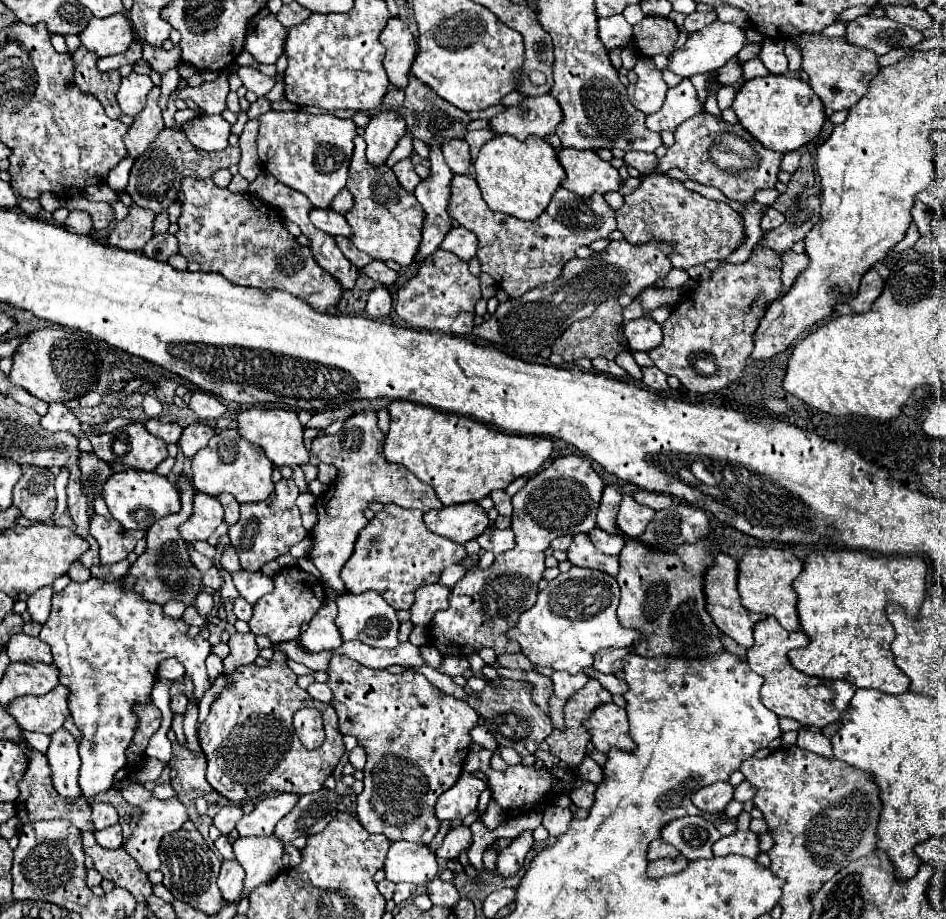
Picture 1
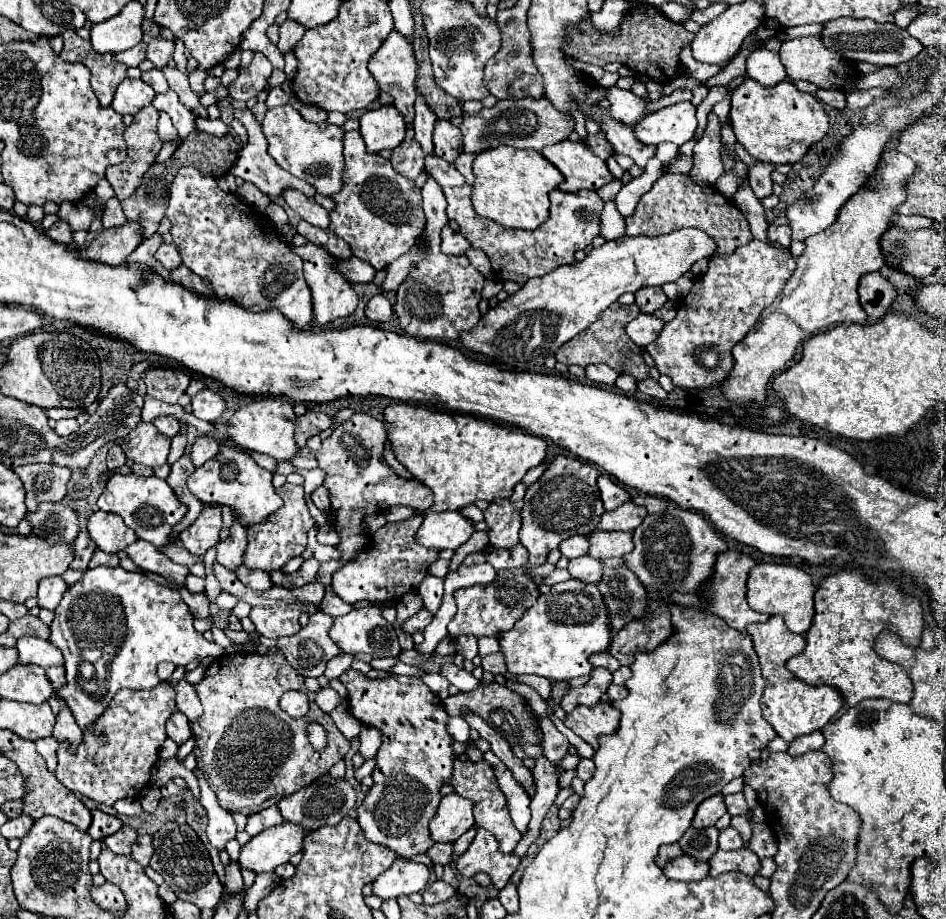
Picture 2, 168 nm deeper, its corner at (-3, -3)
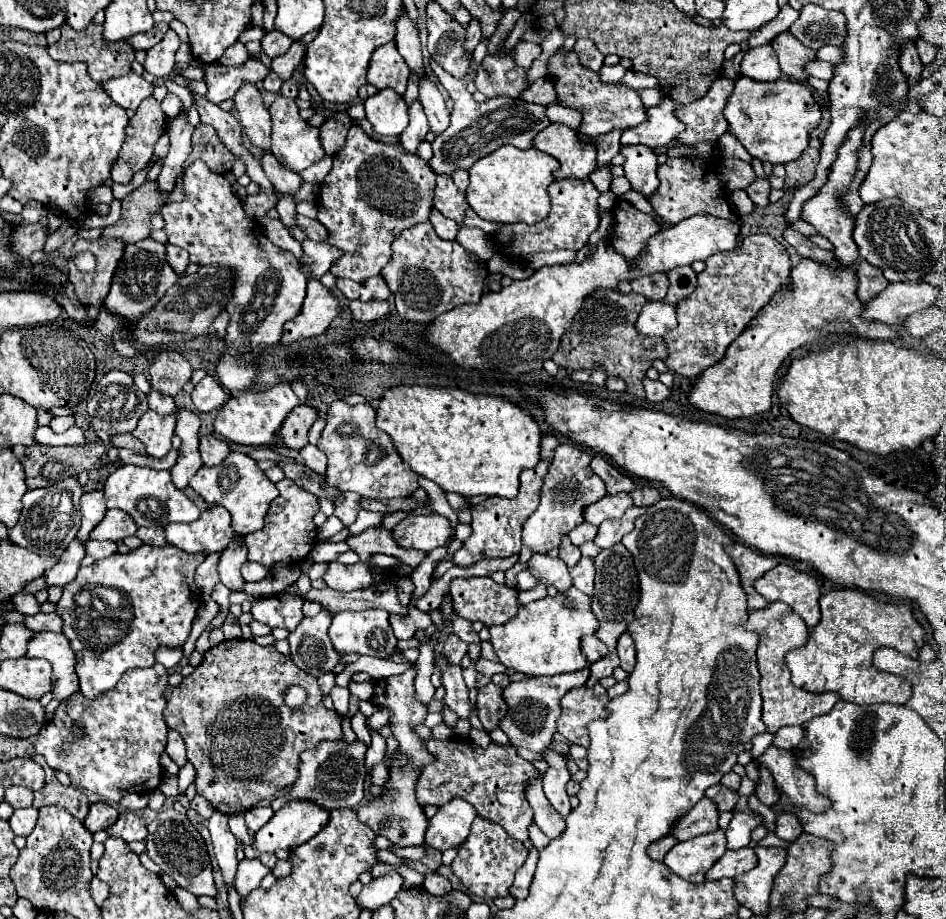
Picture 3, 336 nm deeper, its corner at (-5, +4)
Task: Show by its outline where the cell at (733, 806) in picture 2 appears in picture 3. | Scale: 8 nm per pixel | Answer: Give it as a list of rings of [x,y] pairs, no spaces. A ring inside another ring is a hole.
[[[716,784],[716,786],[708,788],[708,790],[706,790],[706,796],[718,804],[718,810],[720,810],[720,812],[724,812],[724,810],[734,810],[734,806],[736,806],[736,802],[738,802],[738,792],[730,790],[730,788],[724,788],[722,784]]]

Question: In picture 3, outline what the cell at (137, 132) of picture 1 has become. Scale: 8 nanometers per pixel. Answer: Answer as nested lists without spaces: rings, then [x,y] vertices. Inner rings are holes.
[[[154,96],[146,98],[126,126],[126,142],[112,166],[112,180],[115,183],[128,184],[132,176],[148,164],[164,126],[166,114],[162,112],[160,102]]]

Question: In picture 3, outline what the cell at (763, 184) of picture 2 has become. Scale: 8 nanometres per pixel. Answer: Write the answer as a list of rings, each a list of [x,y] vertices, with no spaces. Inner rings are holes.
[[[756,178],[756,182],[752,182],[750,186],[746,188],[748,196],[752,198],[752,202],[756,206],[768,206],[768,196],[770,196],[770,182],[768,178]]]

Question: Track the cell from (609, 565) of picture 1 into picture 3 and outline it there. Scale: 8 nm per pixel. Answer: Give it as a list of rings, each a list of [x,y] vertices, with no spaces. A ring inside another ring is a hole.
[[[582,556],[578,560],[576,566],[570,568],[570,576],[572,576],[572,584],[586,592],[586,594],[592,594],[594,590],[594,574],[596,574],[596,568],[594,568],[594,558],[590,556]]]

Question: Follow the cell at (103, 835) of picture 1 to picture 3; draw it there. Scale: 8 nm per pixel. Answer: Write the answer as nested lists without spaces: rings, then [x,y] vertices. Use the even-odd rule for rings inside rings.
[[[122,812],[118,822],[114,826],[108,826],[106,832],[114,838],[122,838],[124,842],[134,842],[134,840],[146,838],[144,820],[134,812]]]

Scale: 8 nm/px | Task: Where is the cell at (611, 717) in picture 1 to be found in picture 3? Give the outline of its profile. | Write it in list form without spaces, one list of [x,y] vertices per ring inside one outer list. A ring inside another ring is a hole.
[[[600,684],[594,690],[574,688],[562,698],[562,714],[558,718],[558,732],[568,738],[572,744],[580,744],[584,748],[590,746],[590,736],[586,724],[596,718],[606,718],[608,710],[608,694]]]

